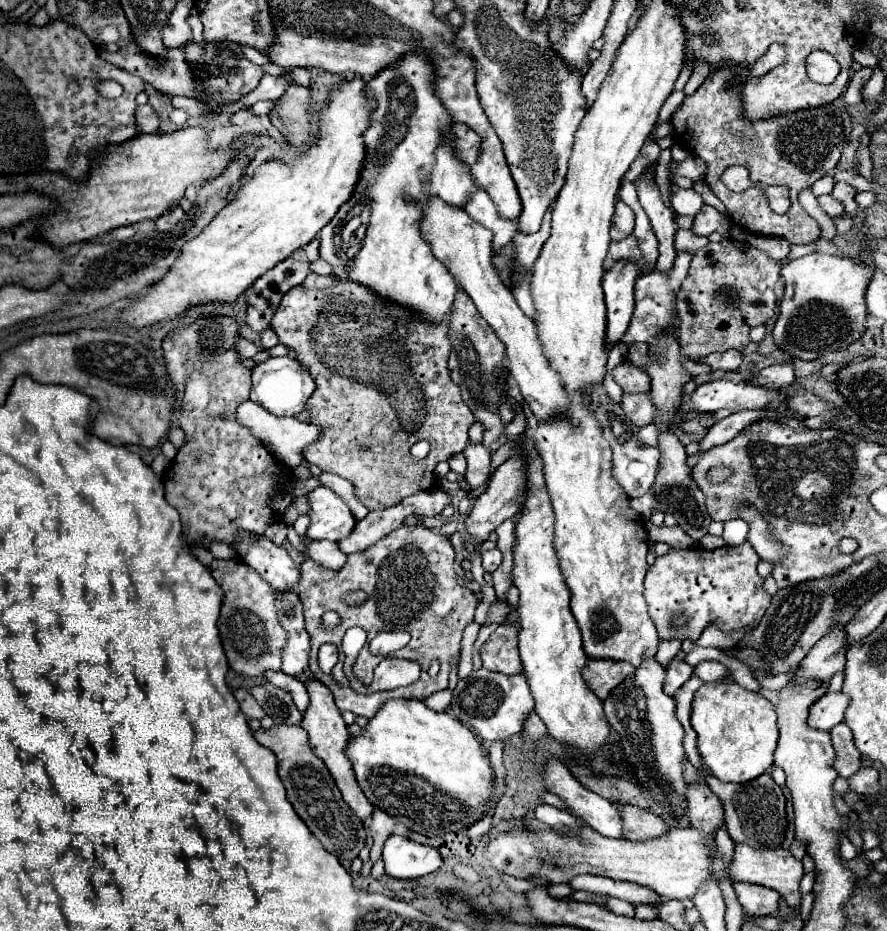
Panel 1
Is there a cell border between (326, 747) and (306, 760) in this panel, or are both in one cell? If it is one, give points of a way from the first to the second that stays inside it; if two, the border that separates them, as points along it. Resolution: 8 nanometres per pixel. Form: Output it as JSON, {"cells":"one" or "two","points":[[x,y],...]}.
{"cells":"two","points":[[300,724],[308,733],[308,743],[312,751],[326,764],[338,789],[342,792],[344,801],[361,820]]}

